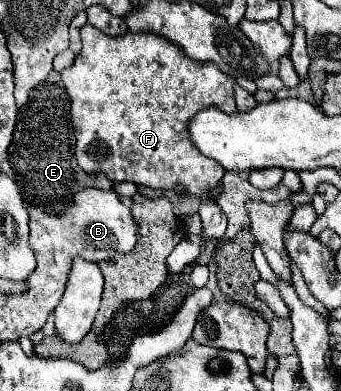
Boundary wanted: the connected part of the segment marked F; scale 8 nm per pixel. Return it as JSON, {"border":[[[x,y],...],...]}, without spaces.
{"border":[[[93,25],[81,27],[83,49],[75,59],[75,65],[61,73],[65,91],[71,101],[71,119],[75,133],[75,157],[83,171],[103,171],[111,181],[133,181],[153,189],[173,189],[175,185],[187,187],[187,193],[209,199],[209,189],[217,187],[223,177],[223,167],[213,159],[203,157],[191,145],[187,137],[189,119],[211,105],[217,105],[225,113],[235,113],[233,79],[229,79],[217,65],[205,61],[193,61],[185,57],[177,45],[157,37],[153,33],[125,33],[121,37],[109,37]]]}

